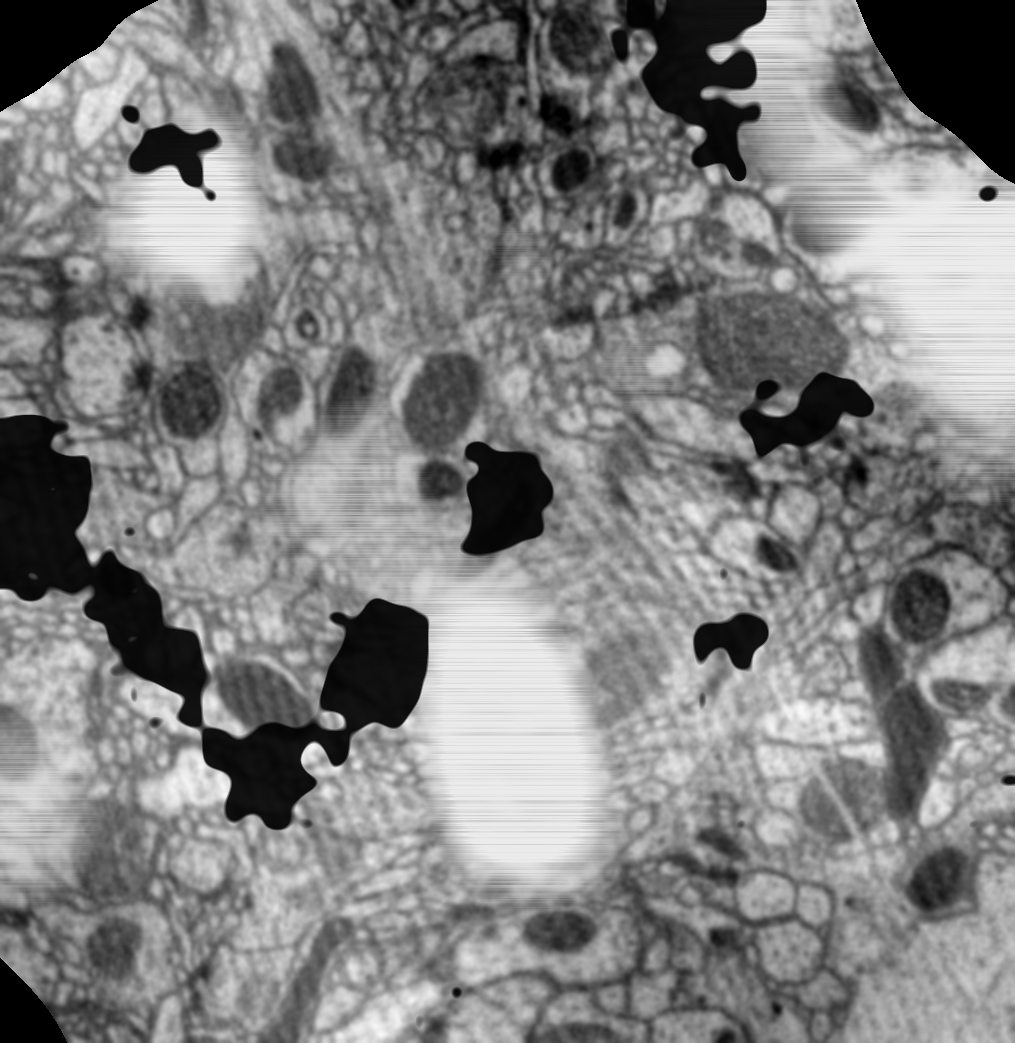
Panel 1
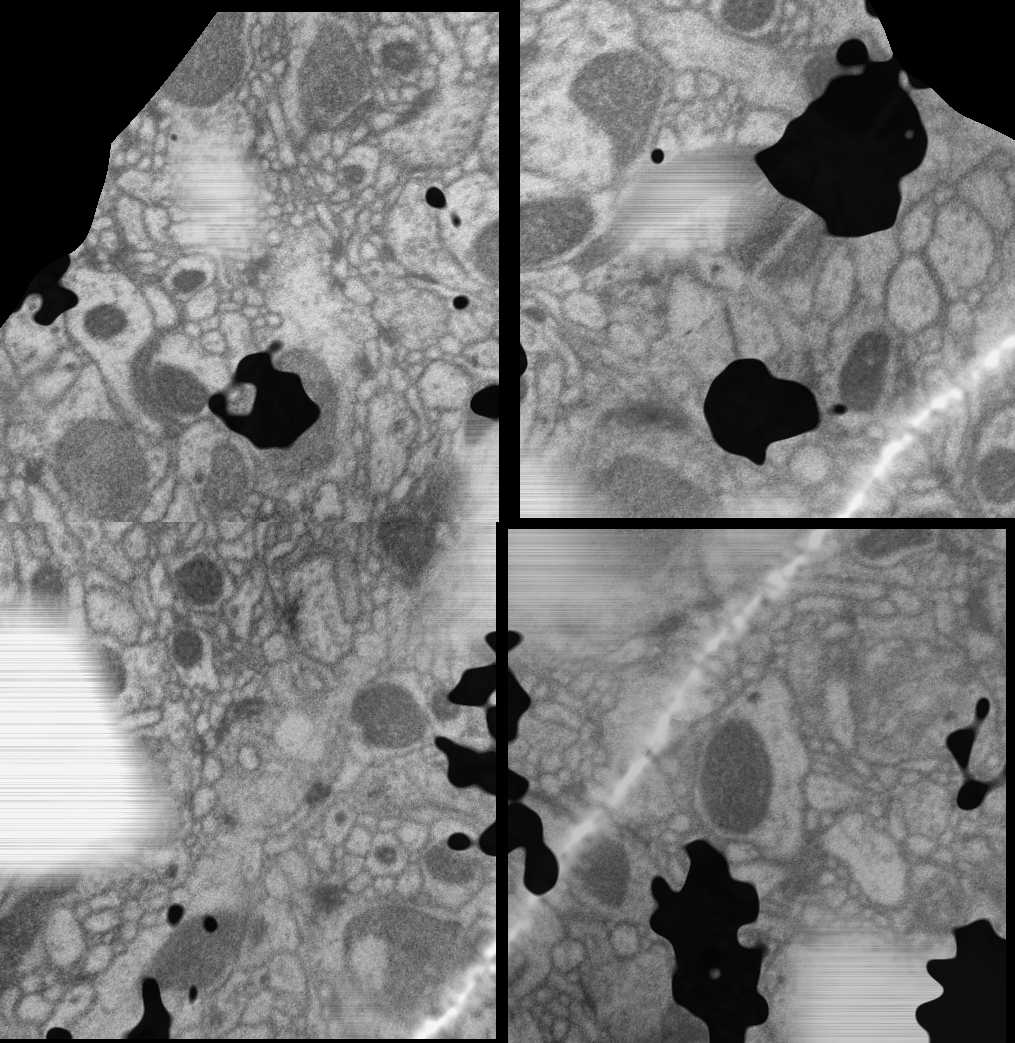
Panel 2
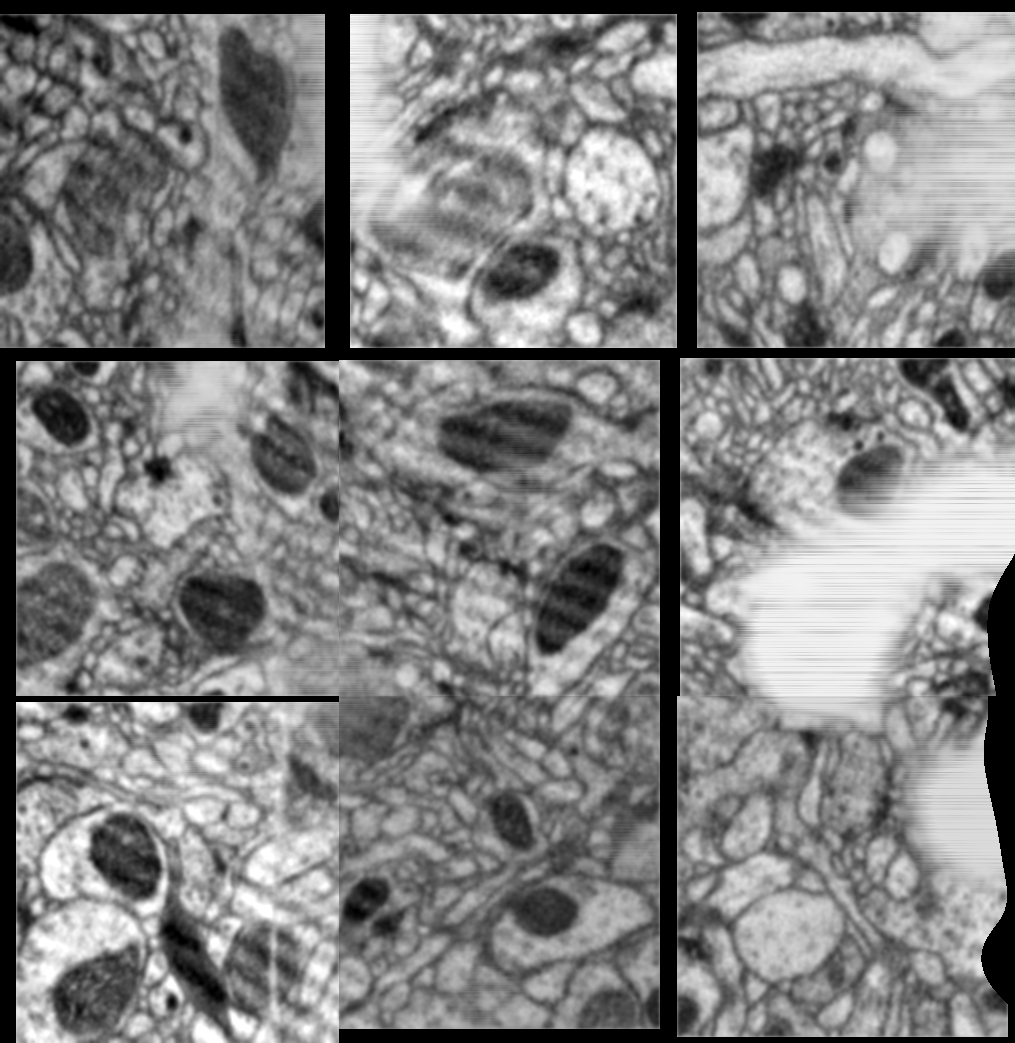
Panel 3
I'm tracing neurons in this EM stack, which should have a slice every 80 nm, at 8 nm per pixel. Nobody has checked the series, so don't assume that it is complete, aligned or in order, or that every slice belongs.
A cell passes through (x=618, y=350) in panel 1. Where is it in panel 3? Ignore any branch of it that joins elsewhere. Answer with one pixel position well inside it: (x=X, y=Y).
(x=42, y=617)

